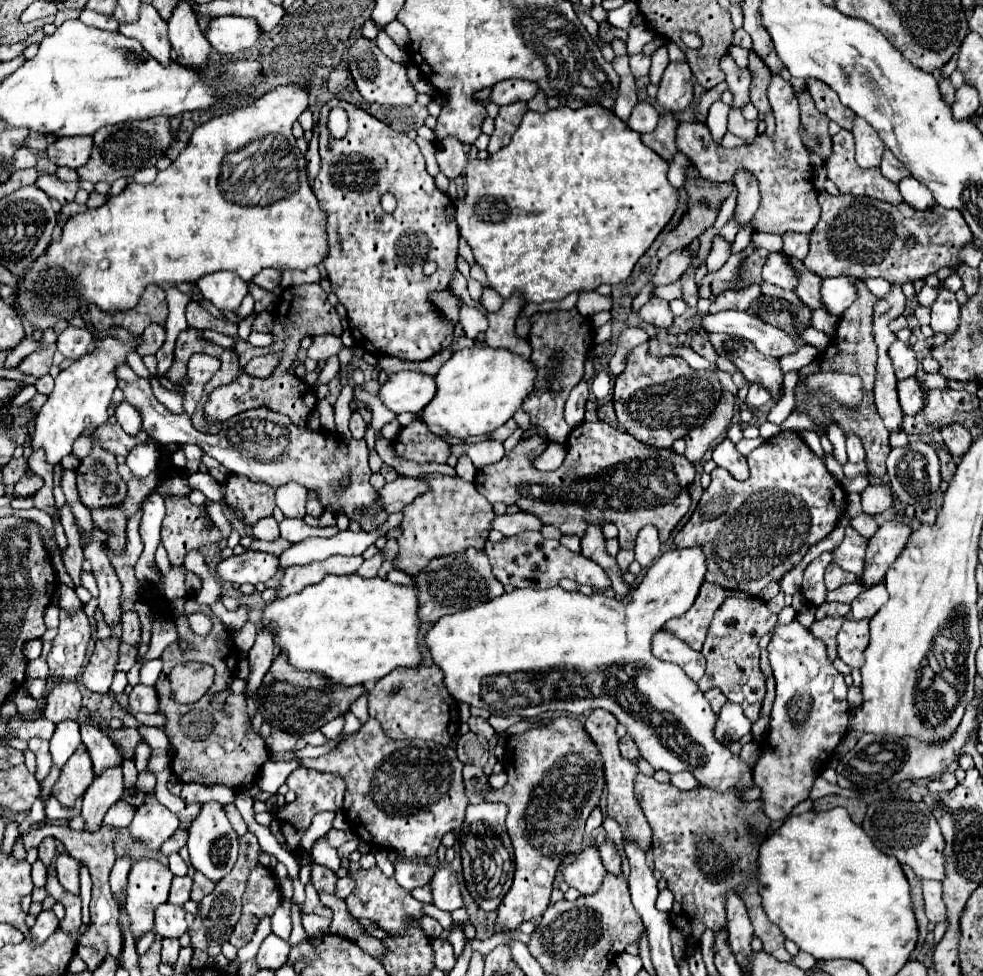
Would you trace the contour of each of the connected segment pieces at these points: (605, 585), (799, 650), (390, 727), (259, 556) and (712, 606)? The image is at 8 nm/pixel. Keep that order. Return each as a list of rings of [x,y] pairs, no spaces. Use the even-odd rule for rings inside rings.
[[[521,532],[499,542],[487,542],[485,552],[491,560],[493,574],[503,586],[511,588],[549,588],[557,586],[561,578],[575,580],[577,584],[589,584],[595,590],[609,590],[611,580],[603,572],[603,568],[583,554],[571,552],[569,548],[561,546],[559,540],[547,540],[541,532]]]
[[[797,620],[787,626],[777,626],[767,650],[777,682],[777,696],[771,710],[767,740],[753,766],[753,784],[761,788],[761,802],[767,818],[785,820],[799,802],[809,798],[823,760],[827,760],[847,734],[847,686],[843,674],[829,662],[823,644]]]
[[[437,666],[395,668],[369,690],[369,716],[381,722],[383,732],[393,740],[423,738],[447,746],[459,730],[457,702],[447,692]]]
[[[245,550],[239,556],[229,556],[217,564],[217,576],[227,584],[259,584],[267,582],[277,572],[277,556],[267,552]]]
[[[703,584],[695,604],[691,606],[691,610],[671,622],[667,622],[663,626],[663,630],[667,634],[677,636],[679,640],[687,642],[693,650],[701,650],[705,634],[707,634],[707,626],[715,614],[715,610],[719,608],[719,602],[723,602],[723,598],[727,594],[737,594],[737,592],[727,592],[715,584]]]

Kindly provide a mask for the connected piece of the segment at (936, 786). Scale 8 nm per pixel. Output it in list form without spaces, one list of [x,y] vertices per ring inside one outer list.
[[[947,772],[947,774],[941,774],[937,776],[931,784],[929,784],[929,792],[949,792],[957,786],[957,780],[955,780],[955,774]]]

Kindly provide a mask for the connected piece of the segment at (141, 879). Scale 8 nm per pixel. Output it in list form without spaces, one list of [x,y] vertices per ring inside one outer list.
[[[143,858],[133,864],[129,872],[125,912],[135,940],[153,930],[155,908],[167,902],[171,880],[171,870],[153,858]]]

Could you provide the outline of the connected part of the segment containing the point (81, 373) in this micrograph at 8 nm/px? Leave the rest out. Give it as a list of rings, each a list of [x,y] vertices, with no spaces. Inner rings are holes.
[[[105,336],[97,342],[97,348],[91,354],[85,354],[77,362],[73,362],[67,370],[61,370],[55,378],[55,388],[49,394],[47,402],[37,412],[37,426],[35,434],[31,438],[33,448],[45,448],[47,462],[59,464],[63,456],[71,452],[73,442],[81,436],[81,432],[87,428],[101,426],[107,422],[107,406],[111,402],[111,394],[117,388],[117,376],[115,370],[121,364],[127,364],[127,354],[137,350],[141,344],[141,336],[135,336],[133,342],[121,342],[119,338]]]

